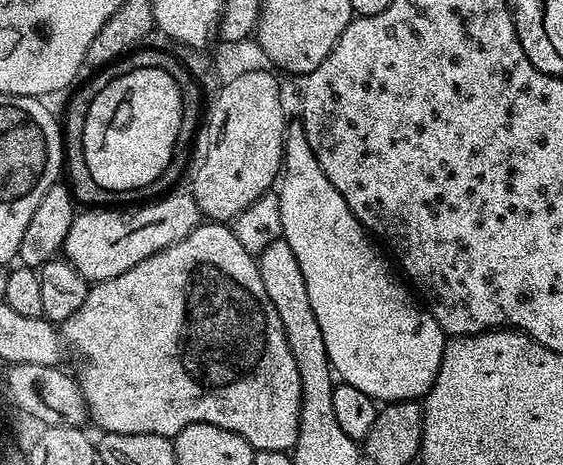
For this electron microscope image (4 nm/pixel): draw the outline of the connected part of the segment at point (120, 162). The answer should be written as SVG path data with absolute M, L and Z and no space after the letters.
M132 67L128 73L116 77L111 83L104 85L104 89L100 89L100 93L96 93L96 97L88 109L88 121L84 121L84 161L88 165L88 173L92 173L92 181L96 181L96 185L100 185L104 189L119 193L138 191L141 187L143 189L149 188L150 183L156 181L156 177L160 177L160 173L164 173L164 169L168 169L176 145L176 133L180 133L181 124L180 89L176 85L176 81L172 81L172 77L168 77L168 73L164 73L164 69L159 67Z

